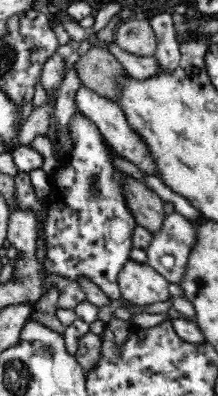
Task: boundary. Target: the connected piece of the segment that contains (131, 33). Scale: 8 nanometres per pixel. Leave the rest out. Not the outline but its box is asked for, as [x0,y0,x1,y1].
[115,19,157,56]

